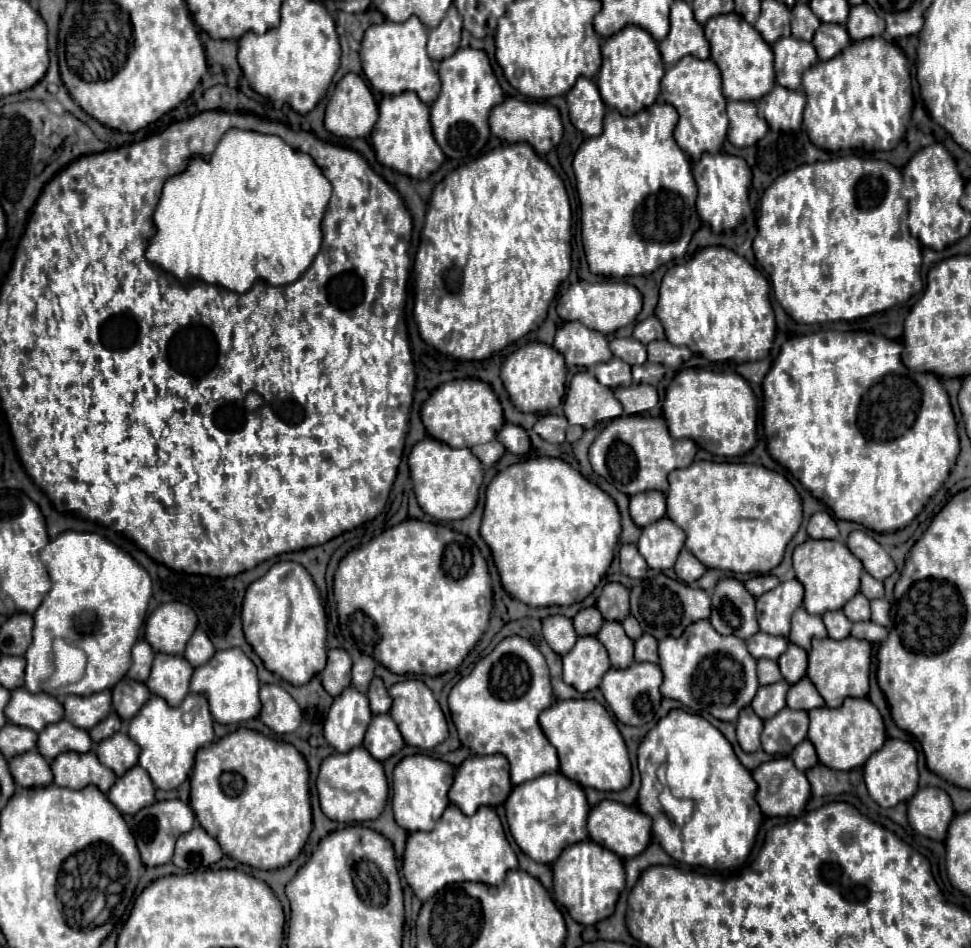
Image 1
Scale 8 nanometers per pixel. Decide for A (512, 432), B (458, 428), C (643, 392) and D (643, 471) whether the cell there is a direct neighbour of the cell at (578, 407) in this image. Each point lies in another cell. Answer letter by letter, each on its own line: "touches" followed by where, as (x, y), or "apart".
A: apart
B: apart
C: touches (618, 401)
D: touches (615, 417)

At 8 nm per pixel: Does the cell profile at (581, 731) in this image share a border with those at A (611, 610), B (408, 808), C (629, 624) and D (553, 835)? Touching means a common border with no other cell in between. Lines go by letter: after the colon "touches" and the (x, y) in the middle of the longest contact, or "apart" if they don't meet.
A: apart
B: apart
C: apart
D: touches (571, 779)

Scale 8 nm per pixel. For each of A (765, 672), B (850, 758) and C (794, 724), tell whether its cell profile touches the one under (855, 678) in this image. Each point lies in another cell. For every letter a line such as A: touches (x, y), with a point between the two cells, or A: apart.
A: apart
B: touches (845, 700)
C: apart

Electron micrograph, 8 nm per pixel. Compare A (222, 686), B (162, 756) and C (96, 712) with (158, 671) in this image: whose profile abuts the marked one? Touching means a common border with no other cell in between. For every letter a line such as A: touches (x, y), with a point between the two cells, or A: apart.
A: touches (190, 680)
B: touches (169, 702)
C: apart

